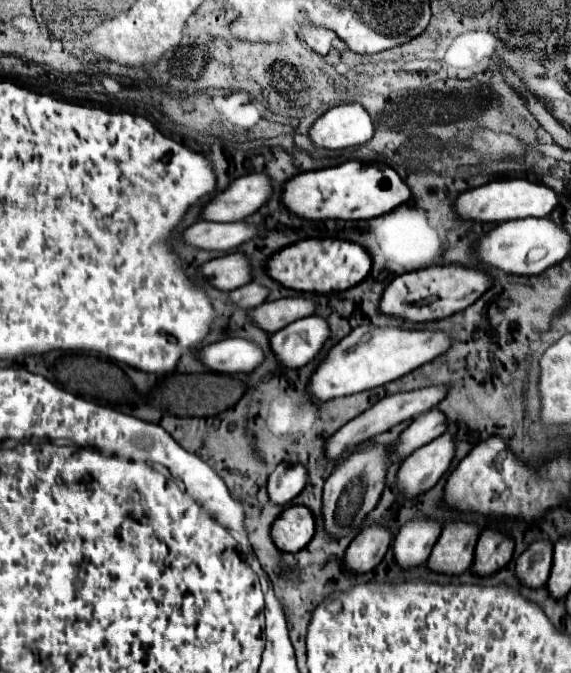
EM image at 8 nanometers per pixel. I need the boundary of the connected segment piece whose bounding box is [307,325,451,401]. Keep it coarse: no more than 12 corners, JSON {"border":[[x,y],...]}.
{"border":[[357,327],[307,391],[329,401],[395,381],[451,345],[443,331]]}

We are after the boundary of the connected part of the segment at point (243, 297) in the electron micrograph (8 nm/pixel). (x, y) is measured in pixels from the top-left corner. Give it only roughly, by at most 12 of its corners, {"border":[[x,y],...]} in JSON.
{"border":[[247,283],[229,293],[233,305],[253,309],[267,299],[267,289]]}

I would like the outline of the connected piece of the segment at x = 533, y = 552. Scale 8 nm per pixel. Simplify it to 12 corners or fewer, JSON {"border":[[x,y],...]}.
{"border":[[537,541],[515,561],[521,585],[549,579],[553,545]]}

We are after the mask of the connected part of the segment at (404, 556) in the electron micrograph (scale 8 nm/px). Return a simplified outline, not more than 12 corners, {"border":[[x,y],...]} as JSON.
{"border":[[413,519],[393,541],[397,567],[425,565],[439,535],[435,519]]}

